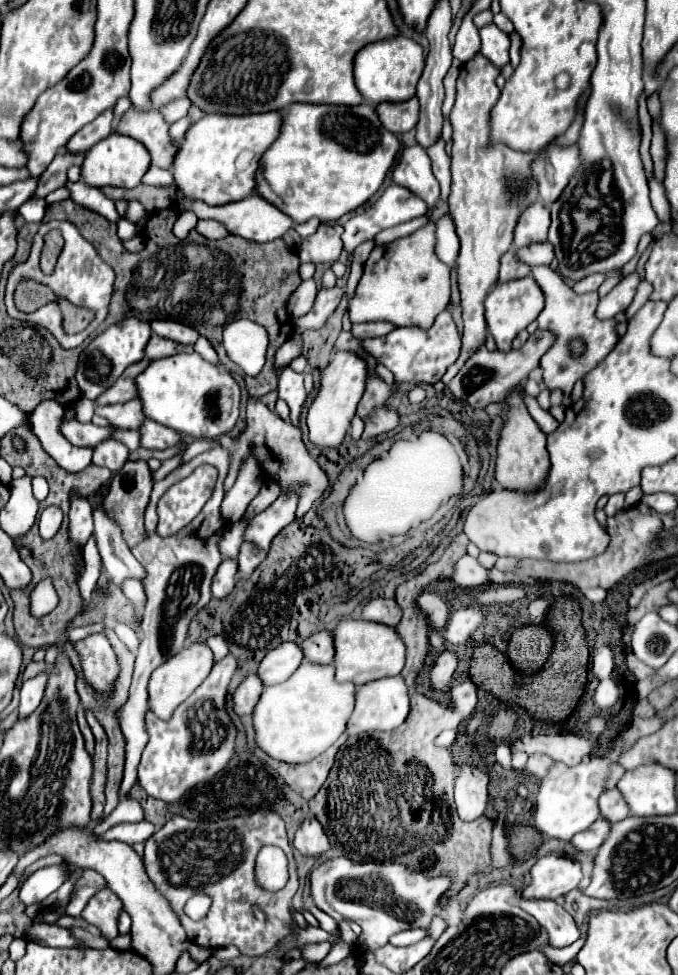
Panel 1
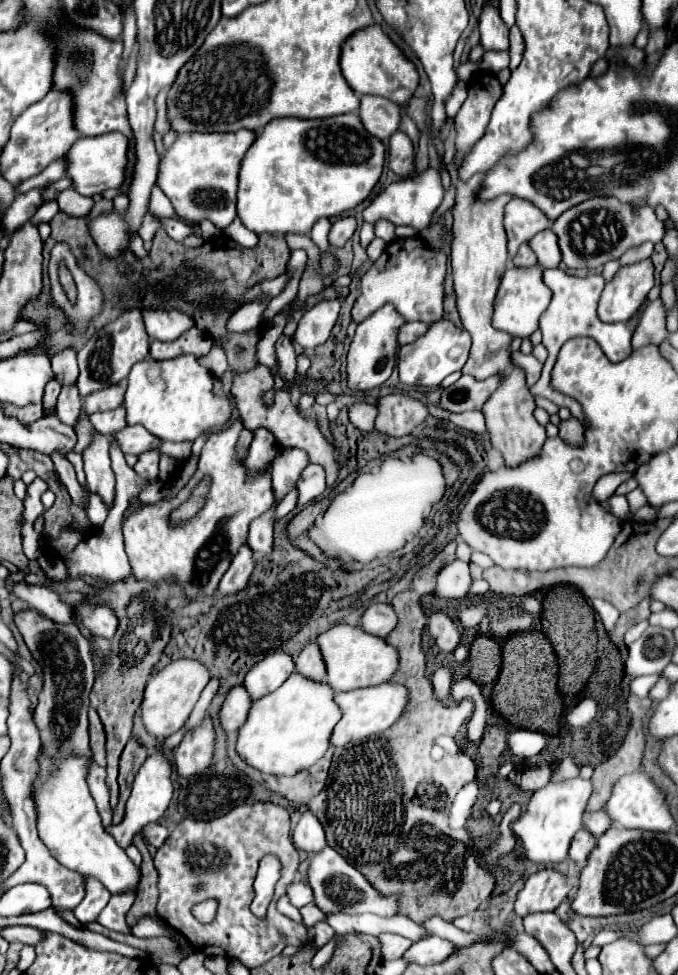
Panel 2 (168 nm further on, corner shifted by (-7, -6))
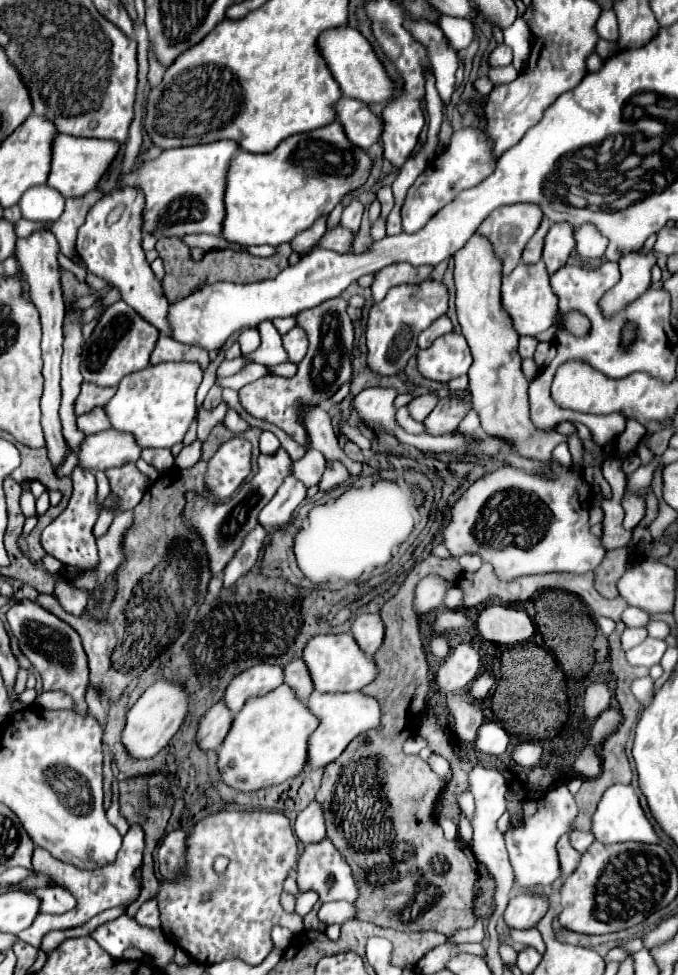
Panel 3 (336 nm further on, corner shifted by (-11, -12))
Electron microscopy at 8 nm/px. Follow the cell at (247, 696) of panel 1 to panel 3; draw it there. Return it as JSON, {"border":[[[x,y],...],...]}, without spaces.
{"border":[[[216,702],[202,718],[196,740],[202,750],[216,750],[224,742],[234,722],[234,712],[224,702]]]}

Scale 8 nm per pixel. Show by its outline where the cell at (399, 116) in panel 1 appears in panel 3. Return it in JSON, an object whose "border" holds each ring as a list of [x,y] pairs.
{"border":[[[342,98],[338,102],[338,118],[344,124],[348,138],[362,148],[370,148],[382,138],[384,120],[376,116],[368,104],[352,98]]]}

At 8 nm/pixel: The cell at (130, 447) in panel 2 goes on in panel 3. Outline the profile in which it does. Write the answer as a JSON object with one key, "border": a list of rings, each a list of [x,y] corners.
{"border":[[[104,430],[102,434],[86,436],[86,442],[78,452],[78,464],[86,470],[106,470],[136,462],[140,458],[140,452],[142,446],[136,442],[134,434]]]}

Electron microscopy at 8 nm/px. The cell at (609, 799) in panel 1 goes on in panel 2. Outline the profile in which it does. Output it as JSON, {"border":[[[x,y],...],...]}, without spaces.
{"border":[[[598,810],[598,812],[588,812],[584,818],[582,818],[582,826],[592,834],[592,836],[602,836],[606,830],[608,830],[608,826],[610,826],[610,818],[602,812],[602,810]]]}

